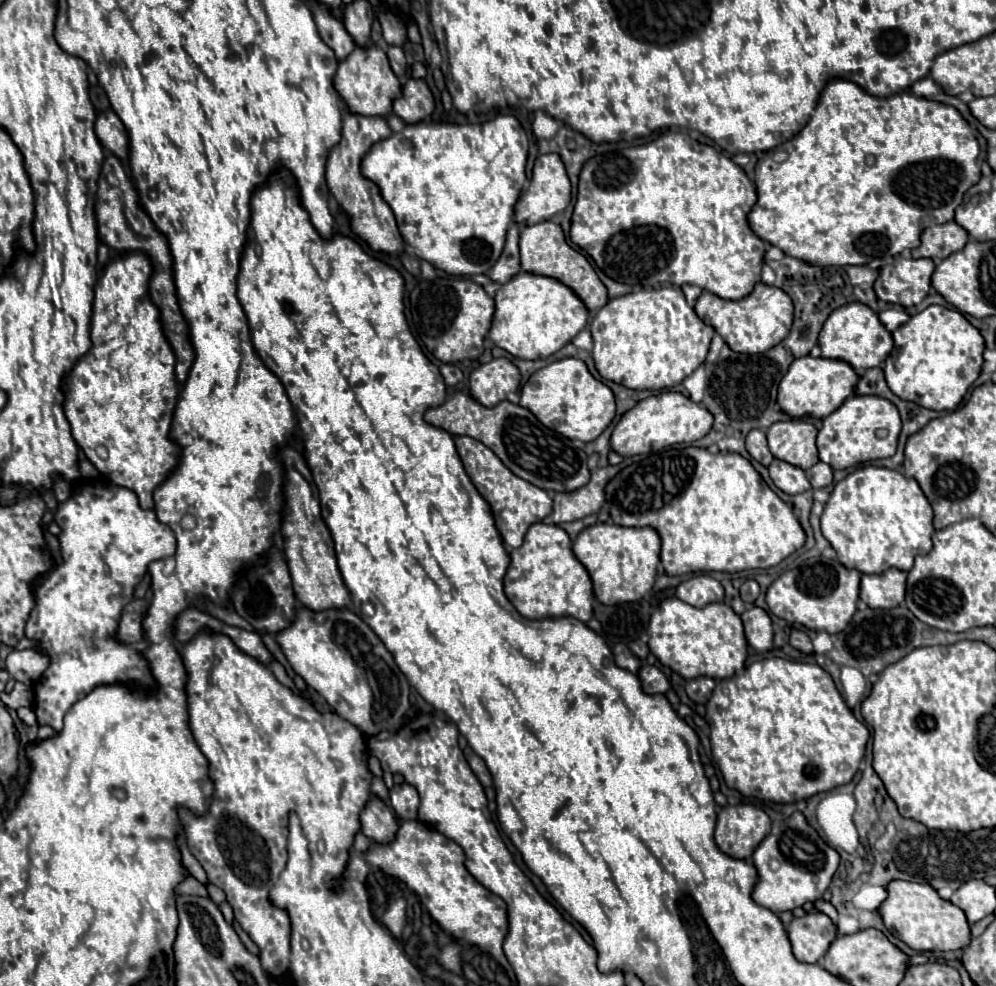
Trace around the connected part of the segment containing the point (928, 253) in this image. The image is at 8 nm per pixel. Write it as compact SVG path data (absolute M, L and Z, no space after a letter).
M948 221L942 225L926 227L920 241L922 245L912 249L912 257L928 257L934 263L940 263L950 253L962 251L962 247L968 243L968 233L956 221Z

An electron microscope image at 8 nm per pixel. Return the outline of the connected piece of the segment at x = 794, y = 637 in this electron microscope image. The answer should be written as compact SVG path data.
M792 629L792 633L790 633L790 645L796 647L796 649L800 649L800 651L804 651L804 653L812 651L812 639L802 629Z

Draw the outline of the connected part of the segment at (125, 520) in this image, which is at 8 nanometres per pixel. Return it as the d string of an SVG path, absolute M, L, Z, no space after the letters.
M102 483L80 485L66 503L58 505L56 523L62 527L58 539L64 563L38 581L38 603L30 613L26 637L40 641L40 649L52 657L50 667L44 671L40 681L34 683L34 711L38 723L46 723L54 731L60 731L62 717L68 711L70 703L76 703L78 699L88 695L96 685L118 681L132 681L138 685L152 683L146 659L140 653L128 649L126 645L116 643L112 635L116 633L120 611L128 603L128 597L132 597L134 587L142 581L146 567L154 560L162 560L165 564L165 574L174 572L176 539L172 529L168 525L162 525L154 511L144 511L138 505L138 497L134 495L134 491Z

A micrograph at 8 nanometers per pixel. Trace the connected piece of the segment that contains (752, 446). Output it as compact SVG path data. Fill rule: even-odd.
M750 431L750 435L746 437L746 449L764 467L768 467L772 463L772 459L774 459L772 453L770 453L770 449L768 449L766 433L764 431Z

